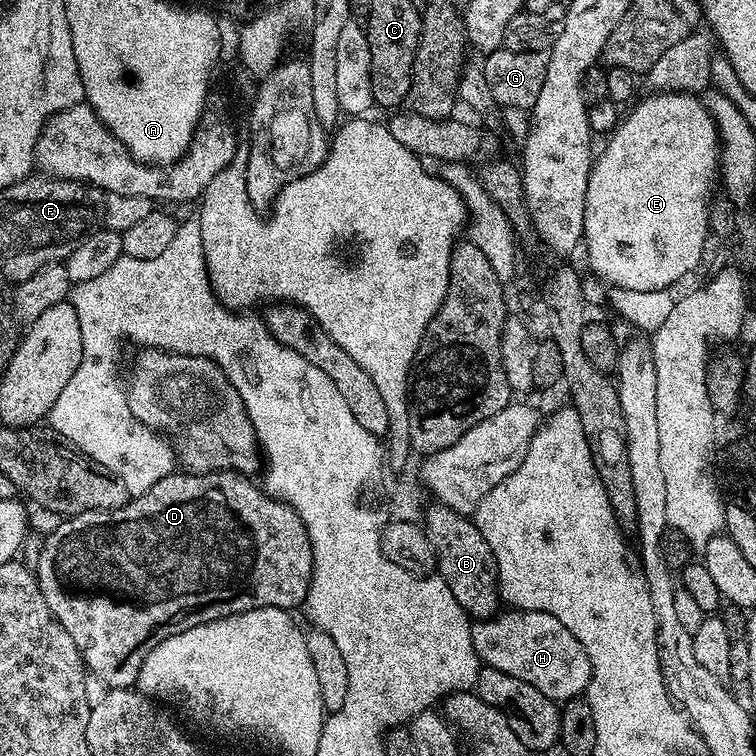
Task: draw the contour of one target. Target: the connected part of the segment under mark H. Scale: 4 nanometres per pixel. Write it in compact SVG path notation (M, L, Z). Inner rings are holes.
M504 610L486 620L475 621L470 628L471 636L477 661L484 660L480 662L494 670L502 670L502 674L510 674L510 678L522 678L522 682L530 682L530 686L534 686L534 690L542 690L546 698L563 702L577 699L581 694L587 693L590 679L588 661L583 651L578 650L576 639L568 635L566 626L562 626L562 622L554 618L554 614Z

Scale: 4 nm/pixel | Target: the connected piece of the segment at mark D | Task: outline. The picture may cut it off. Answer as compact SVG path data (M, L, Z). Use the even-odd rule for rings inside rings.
M176 470L172 475L154 482L154 486L146 490L146 494L131 497L123 508L115 508L109 512L87 512L61 519L60 525L45 538L44 545L40 548L40 557L37 558L36 565L34 564L42 598L46 598L46 606L50 606L52 617L62 626L62 630L66 630L66 634L70 634L74 646L78 646L85 669L108 688L133 687L146 654L150 654L150 650L154 650L154 646L158 646L166 638L182 634L182 630L190 630L206 622L259 608L292 610L295 604L296 607L303 605L304 599L308 597L308 586L312 581L312 547L300 515L289 504L283 504L275 496L268 495L259 483L251 484L252 480L245 475L232 474L228 477L228 489L224 489L212 484L211 475Z

